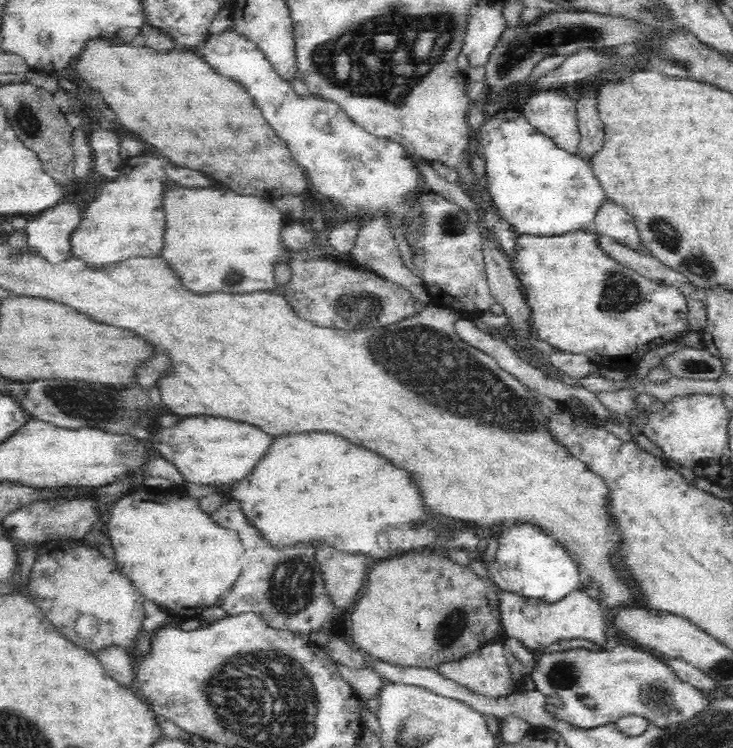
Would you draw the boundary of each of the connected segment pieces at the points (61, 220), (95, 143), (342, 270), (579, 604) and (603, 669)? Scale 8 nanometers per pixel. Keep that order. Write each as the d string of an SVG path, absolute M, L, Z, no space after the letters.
M61 201L40 215L27 217L27 243L47 262L62 262L72 254L71 240L82 220L84 208L71 201Z
M100 128L88 131L88 140L93 153L93 170L108 179L115 179L120 174L118 165L122 162L120 132Z
M310 251L291 252L288 265L292 278L281 288L281 293L300 318L318 326L368 330L404 320L422 309L408 289L393 281L374 279L366 273L368 270L360 266L350 268L337 265Z
M583 588L574 590L556 603L500 591L499 611L505 637L518 638L528 649L546 648L554 642L572 638L586 638L604 647L604 642L612 630L611 613L603 610L599 601L590 597Z
M626 642L611 650L597 652L583 646L567 651L543 652L529 678L533 680L535 688L550 701L547 709L554 716L571 722L578 728L596 728L632 715L644 717L658 728L676 727L701 715L712 704L707 692L680 680L665 659L640 649L637 644L630 645Z

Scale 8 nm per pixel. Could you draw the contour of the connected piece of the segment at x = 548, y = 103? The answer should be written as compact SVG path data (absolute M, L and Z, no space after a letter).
M543 89L528 95L519 109L526 121L554 140L558 148L579 154L581 134L575 103L563 91Z

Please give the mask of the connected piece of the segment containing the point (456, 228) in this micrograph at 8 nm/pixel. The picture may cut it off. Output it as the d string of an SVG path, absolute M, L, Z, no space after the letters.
M427 192L422 194L419 203L426 213L425 227L407 239L409 246L417 252L411 272L422 277L431 304L457 308L472 317L485 311L505 314L504 307L489 289L484 255L481 253L483 233L480 225L470 221L466 211L445 196Z

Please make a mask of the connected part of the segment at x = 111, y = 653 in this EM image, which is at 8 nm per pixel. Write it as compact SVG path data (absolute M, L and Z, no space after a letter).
M108 647L97 652L105 673L114 679L118 685L130 688L135 681L135 666L126 649Z

